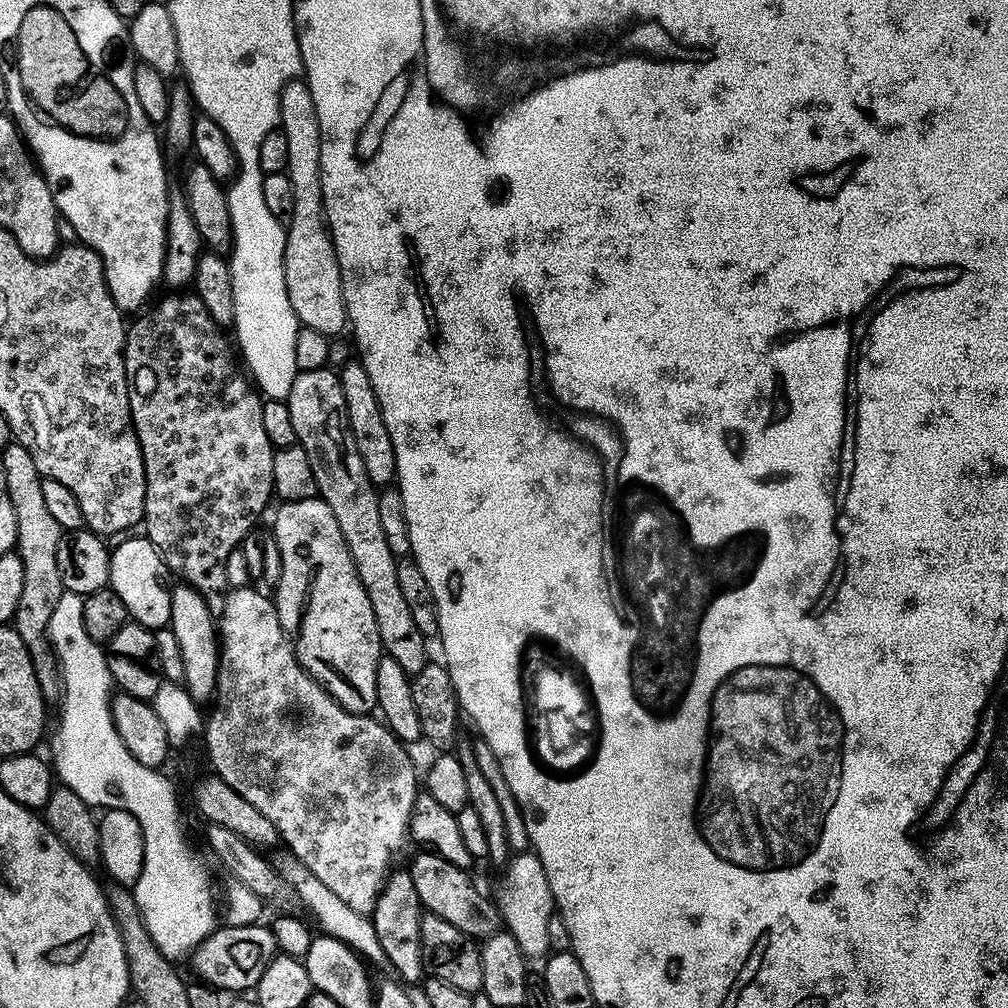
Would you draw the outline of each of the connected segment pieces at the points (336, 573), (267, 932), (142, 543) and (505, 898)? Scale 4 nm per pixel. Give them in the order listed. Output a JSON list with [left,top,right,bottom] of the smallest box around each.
[[274,499,382,714],[191,922,278,994],[109,536,172,630],[494,851,554,957]]

